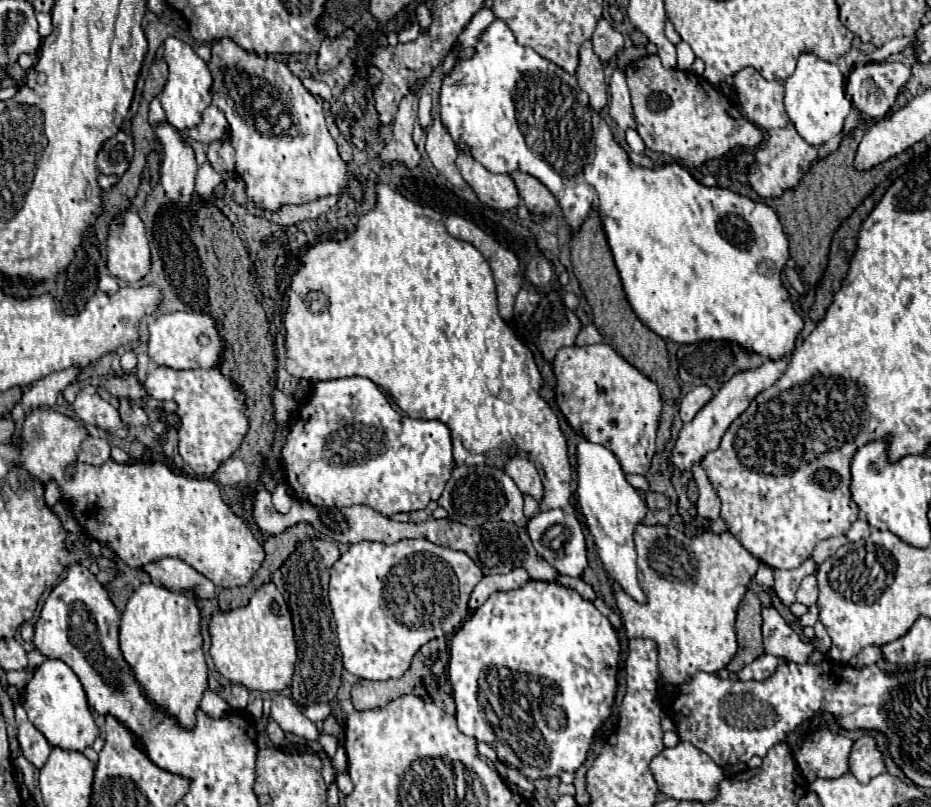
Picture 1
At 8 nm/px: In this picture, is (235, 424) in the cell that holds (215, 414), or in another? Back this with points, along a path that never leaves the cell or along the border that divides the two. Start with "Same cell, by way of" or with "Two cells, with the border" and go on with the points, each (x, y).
Same cell, by way of (228, 415)

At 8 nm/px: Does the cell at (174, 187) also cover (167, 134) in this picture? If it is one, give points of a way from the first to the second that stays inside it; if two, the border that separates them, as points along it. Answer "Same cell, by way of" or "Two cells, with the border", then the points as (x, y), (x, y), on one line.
Same cell, by way of (176, 167)

